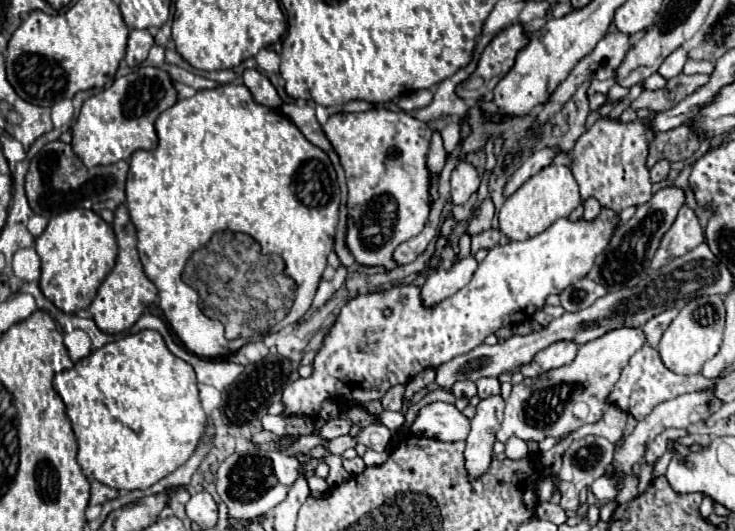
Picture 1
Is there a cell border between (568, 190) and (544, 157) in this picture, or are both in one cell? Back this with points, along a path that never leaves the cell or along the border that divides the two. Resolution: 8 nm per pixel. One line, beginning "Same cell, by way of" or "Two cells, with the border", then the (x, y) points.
Two cells, with the border (505, 197), (516, 192), (531, 176), (534, 176), (537, 172), (553, 163)

